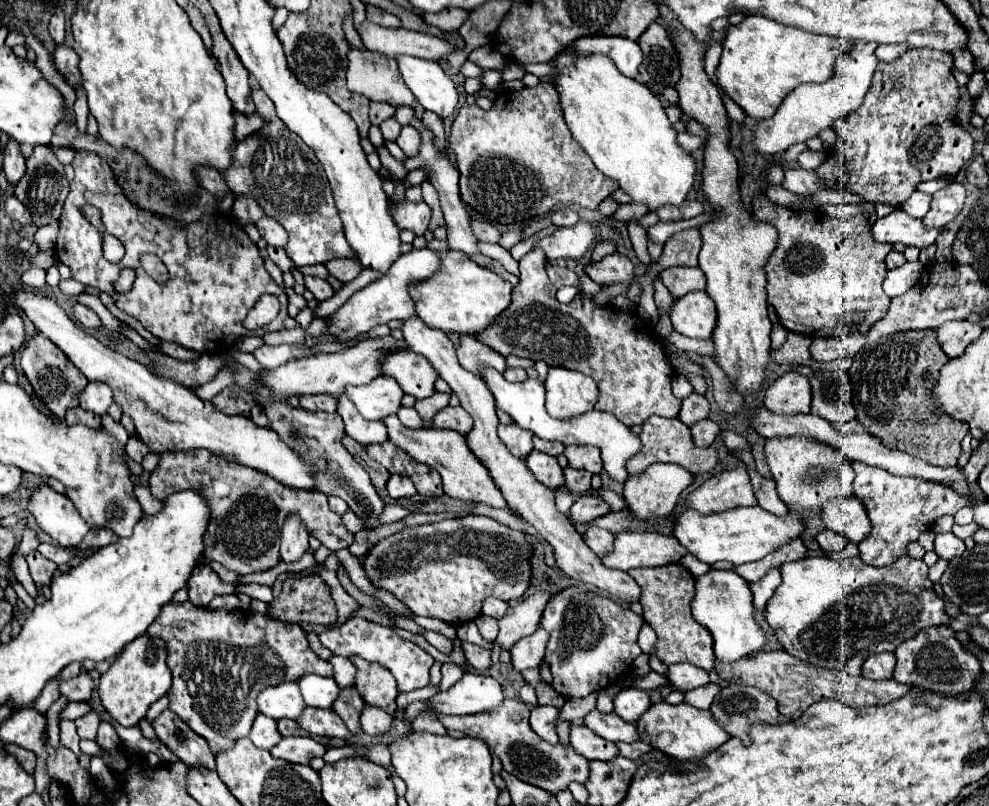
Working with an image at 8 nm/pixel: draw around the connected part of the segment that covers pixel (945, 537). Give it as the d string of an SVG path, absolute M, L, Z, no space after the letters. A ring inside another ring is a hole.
M937 534L935 538L935 552L943 560L951 560L965 552L965 542L955 534Z

